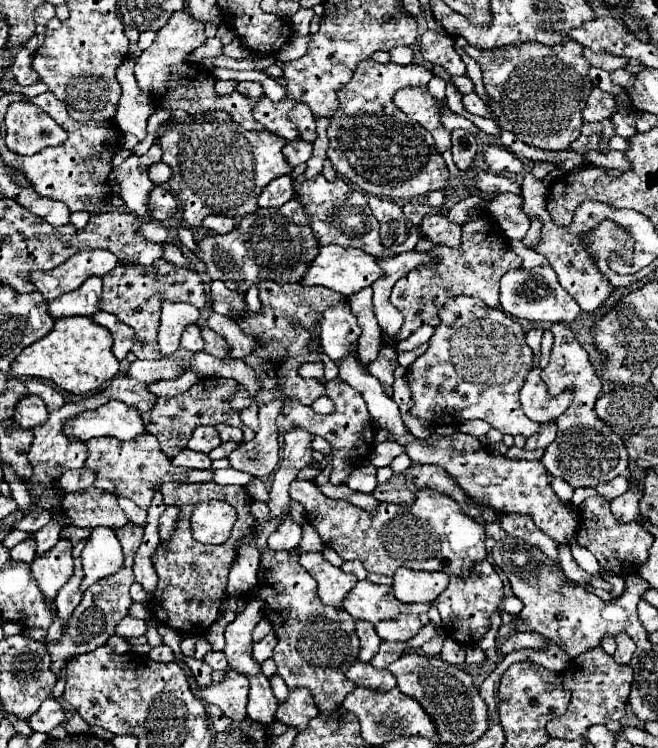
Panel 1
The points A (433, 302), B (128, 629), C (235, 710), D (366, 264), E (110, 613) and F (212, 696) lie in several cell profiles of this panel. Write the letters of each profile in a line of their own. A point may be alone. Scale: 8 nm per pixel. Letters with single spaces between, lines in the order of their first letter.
A
B
C F
D
E

